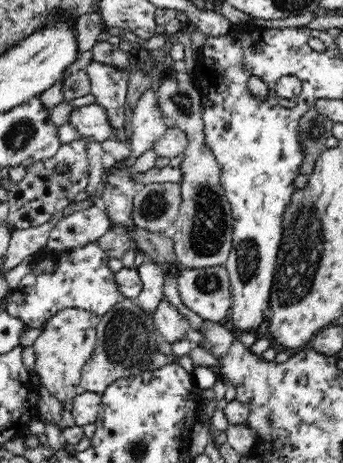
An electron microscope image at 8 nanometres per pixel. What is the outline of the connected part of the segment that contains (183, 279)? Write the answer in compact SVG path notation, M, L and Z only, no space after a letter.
M225 264L201 267L201 269L181 269L176 274L176 281L181 302L204 320L222 323L231 314L232 289Z

